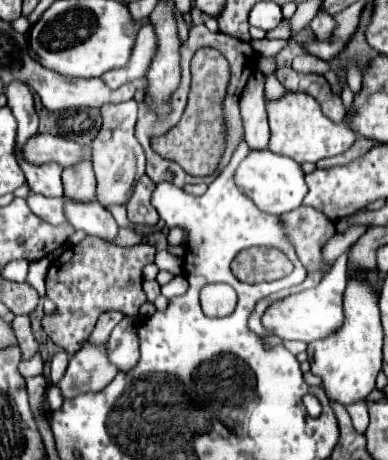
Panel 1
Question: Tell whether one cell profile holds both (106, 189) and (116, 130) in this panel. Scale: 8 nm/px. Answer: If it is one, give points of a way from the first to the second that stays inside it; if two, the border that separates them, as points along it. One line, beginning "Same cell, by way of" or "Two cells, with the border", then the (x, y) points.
Same cell, by way of (120, 160)

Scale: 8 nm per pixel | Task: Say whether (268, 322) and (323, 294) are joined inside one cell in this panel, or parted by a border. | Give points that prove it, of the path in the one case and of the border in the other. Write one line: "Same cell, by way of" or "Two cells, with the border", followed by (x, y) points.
Same cell, by way of (275, 322)

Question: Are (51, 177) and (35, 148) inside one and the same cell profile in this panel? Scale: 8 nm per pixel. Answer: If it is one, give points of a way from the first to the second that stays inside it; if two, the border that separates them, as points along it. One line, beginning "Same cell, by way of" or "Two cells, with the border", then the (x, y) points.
Two cells, with the border (21, 151), (22, 157), (25, 157), (30, 163), (40, 166), (45, 165), (49, 162), (56, 162), (59, 166), (62, 166), (62, 169)

